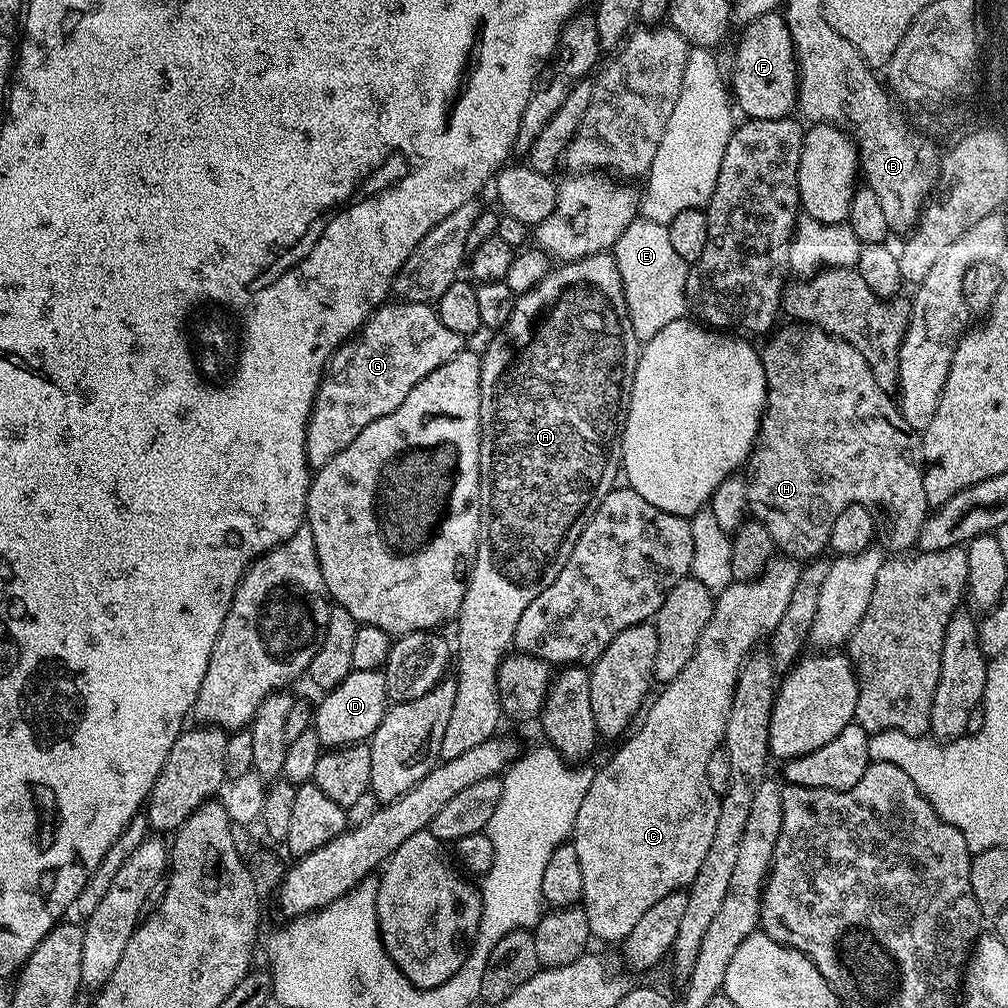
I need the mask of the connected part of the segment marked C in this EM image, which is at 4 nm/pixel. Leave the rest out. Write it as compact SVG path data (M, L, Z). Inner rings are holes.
M780 554L769 560L755 578L737 580L730 587L723 589L715 597L710 622L706 622L706 630L702 630L702 638L698 638L694 658L690 658L690 662L686 662L686 666L682 669L682 674L678 674L678 678L674 678L659 689L661 692L657 694L656 701L654 701L654 696L651 703L647 705L646 715L639 721L640 729L636 733L633 731L623 741L625 744L600 769L598 767L595 769L590 782L590 790L586 790L586 798L582 798L582 806L578 806L574 843L578 850L578 862L582 865L582 907L586 914L586 922L590 922L590 930L597 941L599 939L624 941L630 934L630 930L634 930L634 926L638 926L642 914L646 914L646 910L650 910L650 906L654 906L654 902L666 898L666 894L671 892L687 889L698 874L698 866L702 866L702 858L706 858L706 849L710 847L710 841L714 838L714 829L718 823L718 810L720 809L720 797L714 794L714 790L710 790L710 781L706 778L706 762L710 762L710 754L714 754L714 750L724 743L726 718L730 718L730 702L734 702L734 686L738 682L740 668L744 665L747 656L759 645L756 643L760 639L763 641L765 638L771 637L778 622L782 622L782 614L786 614L786 610L790 606L790 598L794 598L794 586L798 586L801 567L801 561L794 560L787 554Z

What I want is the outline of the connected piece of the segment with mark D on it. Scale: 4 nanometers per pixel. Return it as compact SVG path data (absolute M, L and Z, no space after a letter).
M379 668L353 670L338 682L338 686L327 689L314 708L314 730L325 749L345 748L347 744L362 744L371 741L382 718L387 714L390 701L386 690L386 678Z

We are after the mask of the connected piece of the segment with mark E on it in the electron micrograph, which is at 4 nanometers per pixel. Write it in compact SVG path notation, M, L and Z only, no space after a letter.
M637 218L626 226L614 249L618 274L626 294L630 326L641 342L654 338L662 326L685 315L684 291L690 264L673 249L667 224Z

